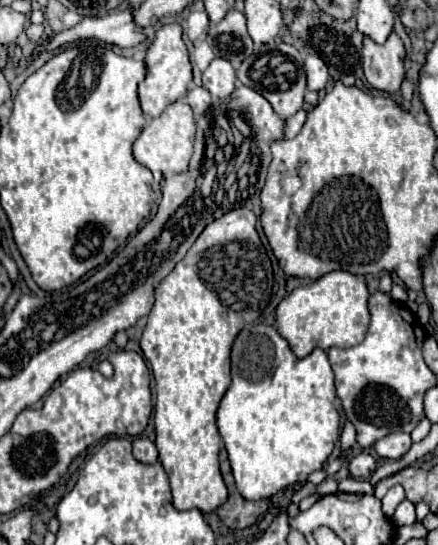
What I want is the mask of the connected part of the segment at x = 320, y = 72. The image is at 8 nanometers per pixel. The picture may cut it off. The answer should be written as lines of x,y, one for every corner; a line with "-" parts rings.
308,55
304,63
304,71
308,77
308,89
310,91
320,91
328,83
328,69
324,61
318,55

